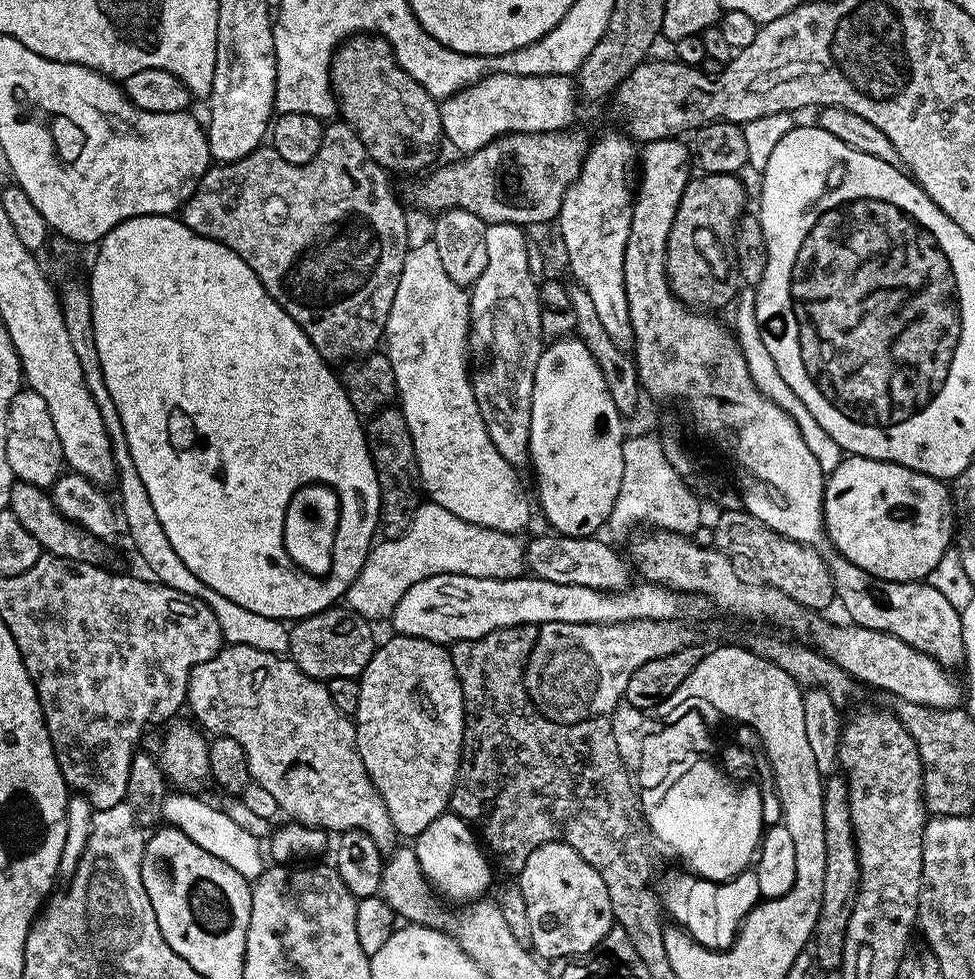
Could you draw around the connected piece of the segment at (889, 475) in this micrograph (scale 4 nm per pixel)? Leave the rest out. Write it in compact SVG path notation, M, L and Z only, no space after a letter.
M851 454L843 457L845 460L836 469L827 473L824 481L824 528L828 532L828 540L841 552L854 566L866 570L870 575L879 580L893 580L899 584L911 584L923 581L934 570L934 566L942 561L942 556L953 547L954 544L954 501L949 485L942 480L936 480L933 476L922 474L918 470L910 470L901 464L875 460L865 456L853 456Z

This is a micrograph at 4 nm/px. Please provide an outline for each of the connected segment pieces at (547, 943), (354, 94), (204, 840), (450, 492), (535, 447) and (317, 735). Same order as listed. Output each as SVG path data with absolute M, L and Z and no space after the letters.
M543 844L526 858L526 866L518 873L522 898L526 898L526 915L530 918L530 938L537 957L551 962L561 958L586 956L599 946L604 935L614 927L610 894L602 874L565 844Z
M359 34L344 40L332 59L331 82L332 93L336 96L336 106L343 123L349 124L358 134L358 138L364 140L366 150L370 158L374 158L374 162L393 173L416 172L419 168L427 169L437 163L436 155L439 154L440 144L442 145L444 140L440 104L429 92L422 90L417 80L406 74L406 70L396 60L391 44L383 37Z
M172 794L165 795L162 816L171 827L182 830L190 842L198 842L206 854L214 854L214 858L222 858L226 866L238 870L242 878L249 882L254 882L262 875L266 867L264 856L260 853L261 841L250 834L249 831L242 830L241 827L220 811L215 803L207 804L204 800L198 800L194 794Z
M432 238L426 239L425 244L409 247L408 257L404 263L404 273L398 282L398 290L394 290L394 306L390 306L390 314L386 318L386 326L384 327L384 340L386 341L386 355L394 370L394 378L396 379L398 391L398 404L402 409L406 422L410 426L410 438L414 438L414 454L418 462L418 470L420 471L420 482L423 491L426 493L427 499L431 503L442 506L442 510L450 510L450 514L458 514L458 518L462 518L471 524L477 524L483 528L490 530L498 530L499 532L511 532L513 534L523 533L523 528L532 520L532 508L528 505L528 496L524 493L524 488L520 485L520 476L517 469L510 462L506 462L506 458L502 458L502 454L498 454L498 446L494 446L494 442L488 433L486 422L480 413L480 407L476 401L476 395L472 389L472 377L470 375L470 352L468 356L468 332L470 333L470 317L472 314L472 306L470 296L463 287L456 285L449 274L442 266L441 255L438 254L438 246Z
M579 338L551 341L538 358L538 370L534 370L528 453L530 466L536 470L536 480L540 483L540 508L553 533L595 537L599 533L596 531L611 521L618 490L622 490L622 450L626 431L620 416L622 409L614 402L606 378L587 344Z
M228 644L221 647L220 653L217 656L202 662L198 666L194 666L194 670L190 674L190 682L188 683L186 708L187 711L190 710L196 715L194 717L195 723L205 733L211 734L213 737L229 736L238 742L242 742L242 746L246 750L246 758L248 759L253 781L263 786L266 790L270 790L270 794L274 794L274 802L278 802L280 812L283 815L288 815L288 818L291 818L295 823L305 824L308 828L322 828L329 834L365 832L370 834L370 838L374 838L374 842L380 847L381 852L385 854L391 853L397 847L398 833L394 822L390 818L390 810L386 810L386 802L378 794L378 790L374 786L374 782L370 778L370 774L366 770L366 766L356 749L355 723L345 716L344 713L340 712L338 706L334 706L334 702L328 693L327 683L310 678L292 659L281 658L274 653L264 653L262 650L252 649L248 645Z

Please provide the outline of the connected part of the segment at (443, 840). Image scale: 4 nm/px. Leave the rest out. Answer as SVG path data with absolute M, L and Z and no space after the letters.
M451 812L444 813L434 820L415 839L414 847L420 868L431 885L452 900L472 902L482 897L492 884L493 865L468 821Z

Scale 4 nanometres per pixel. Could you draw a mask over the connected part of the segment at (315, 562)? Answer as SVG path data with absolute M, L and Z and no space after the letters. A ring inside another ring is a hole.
M311 480L308 484L298 482L296 492L290 493L289 506L284 507L284 524L280 524L280 528L288 528L288 564L296 560L296 564L300 564L300 573L316 584L328 583L334 578L332 548L336 540L342 538L342 520L339 515L344 512L336 492L336 484L324 484L324 480ZM292 548L296 548L296 552L304 552L304 556L292 556Z

